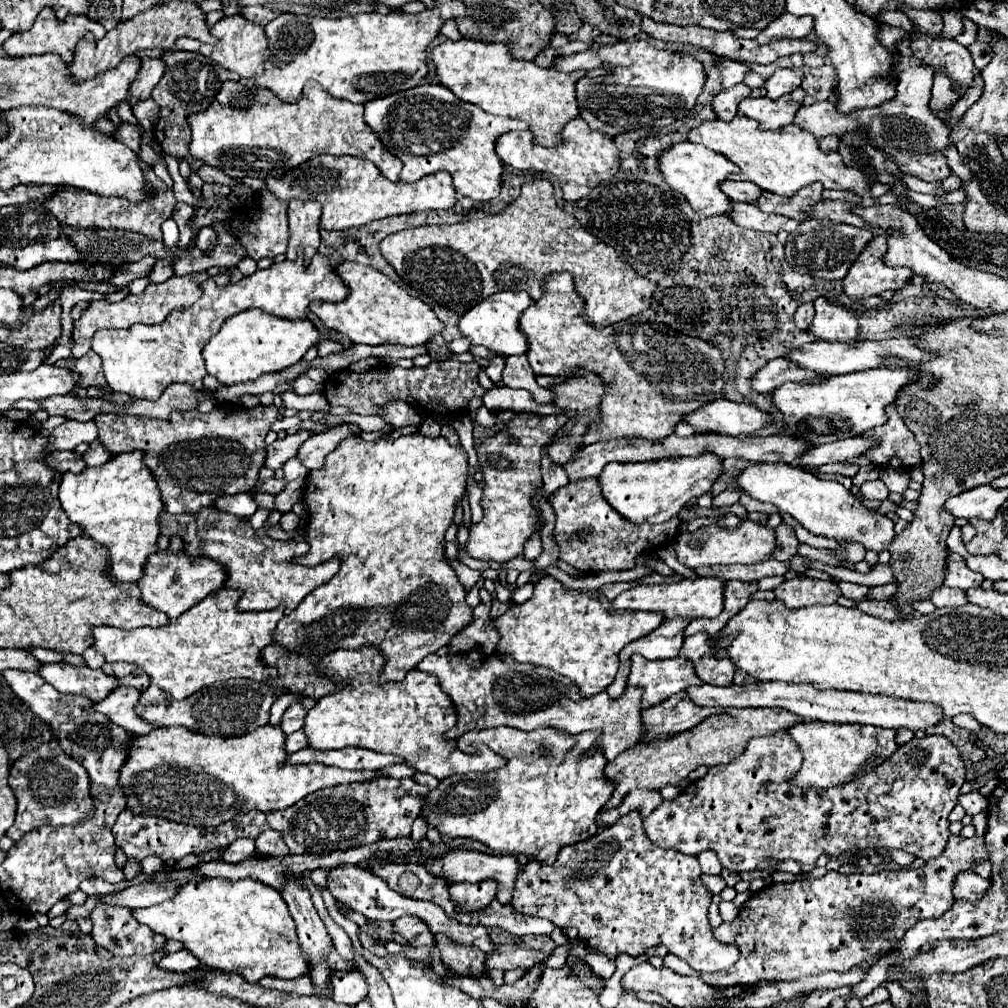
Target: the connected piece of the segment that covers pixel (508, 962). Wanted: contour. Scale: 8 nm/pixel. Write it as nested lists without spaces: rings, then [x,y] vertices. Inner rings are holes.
[[[497,945],[495,955],[487,955],[487,969],[531,969],[539,965],[541,961],[549,959],[551,953],[547,951],[535,951],[535,949],[523,949],[519,945]]]

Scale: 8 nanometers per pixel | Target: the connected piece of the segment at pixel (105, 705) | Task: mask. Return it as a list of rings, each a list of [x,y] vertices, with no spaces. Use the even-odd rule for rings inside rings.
[[[119,687],[105,701],[95,703],[93,709],[99,711],[99,713],[105,713],[115,725],[121,725],[123,729],[127,729],[131,733],[145,735],[145,733],[151,733],[155,729],[155,725],[149,725],[147,721],[141,721],[141,717],[137,717],[133,713],[133,709],[137,705],[137,697],[141,697],[139,689]]]

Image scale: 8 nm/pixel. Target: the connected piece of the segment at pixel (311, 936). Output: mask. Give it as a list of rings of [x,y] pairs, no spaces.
[[[289,875],[285,879],[285,889],[283,889],[283,899],[285,903],[289,905],[289,911],[297,923],[297,935],[299,935],[299,943],[301,943],[301,949],[303,953],[309,957],[311,961],[311,979],[313,979],[313,985],[315,985],[315,997],[327,997],[327,981],[329,981],[329,967],[327,967],[327,955],[331,951],[331,937],[321,921],[321,917],[317,915],[317,909],[313,907],[311,903],[311,893],[305,889],[305,885],[301,883],[301,877],[295,877],[295,875]]]

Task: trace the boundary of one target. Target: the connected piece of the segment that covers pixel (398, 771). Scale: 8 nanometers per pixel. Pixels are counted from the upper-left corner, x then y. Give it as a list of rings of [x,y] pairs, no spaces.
[[[405,763],[401,765],[391,765],[391,767],[385,767],[381,773],[385,773],[387,777],[413,777],[417,771]]]

